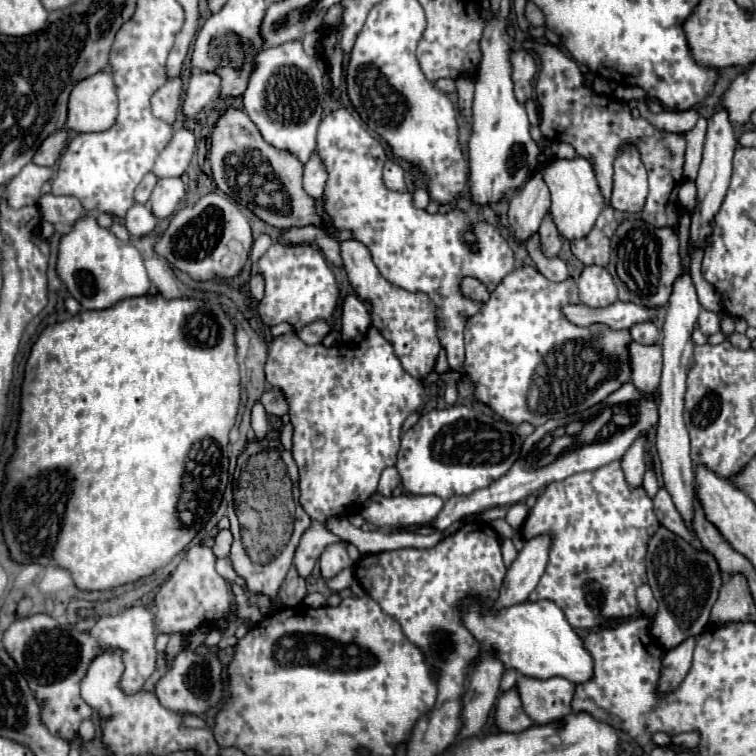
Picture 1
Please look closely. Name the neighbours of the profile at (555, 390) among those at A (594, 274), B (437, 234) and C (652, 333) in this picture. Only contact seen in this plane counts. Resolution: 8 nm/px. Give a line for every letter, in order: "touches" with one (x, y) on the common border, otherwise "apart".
A: touches (577, 292)
B: touches (463, 334)
C: touches (629, 334)

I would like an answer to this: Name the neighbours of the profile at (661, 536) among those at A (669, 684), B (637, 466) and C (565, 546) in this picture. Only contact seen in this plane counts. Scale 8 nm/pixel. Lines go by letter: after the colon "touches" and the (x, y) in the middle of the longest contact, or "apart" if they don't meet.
A: touches (681, 643)
B: apart
C: touches (645, 553)

